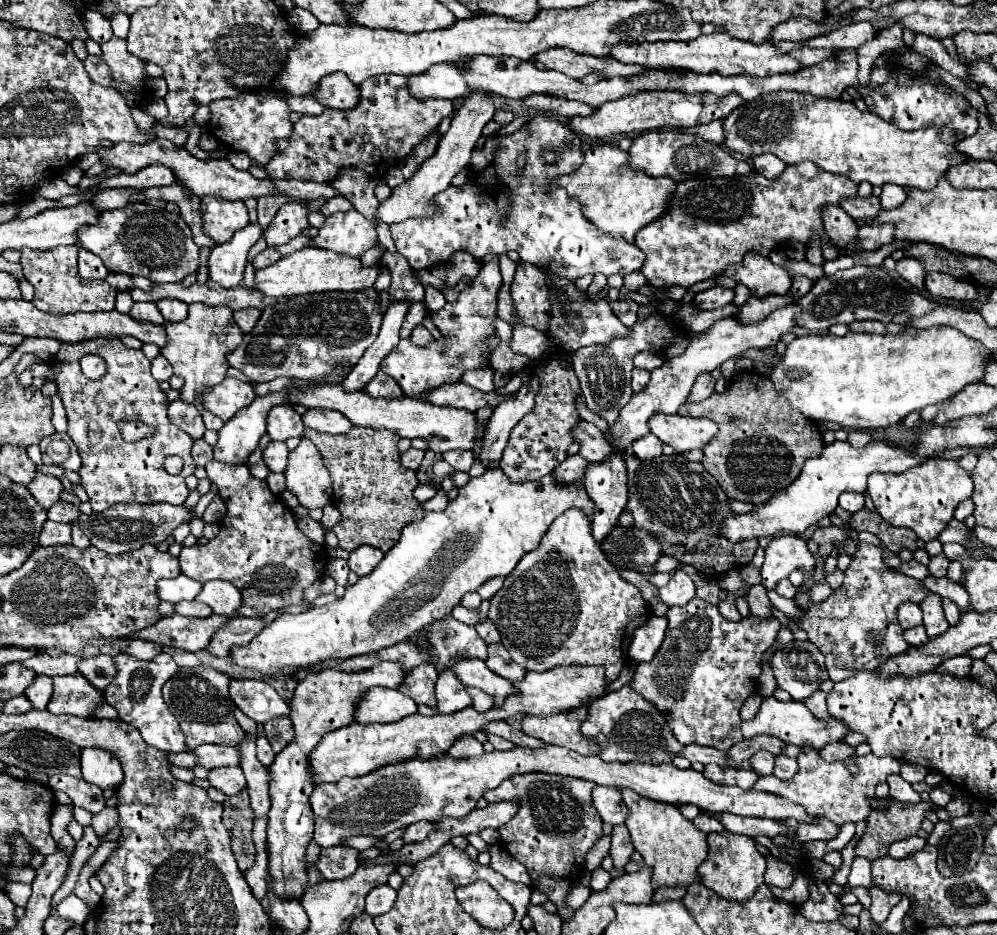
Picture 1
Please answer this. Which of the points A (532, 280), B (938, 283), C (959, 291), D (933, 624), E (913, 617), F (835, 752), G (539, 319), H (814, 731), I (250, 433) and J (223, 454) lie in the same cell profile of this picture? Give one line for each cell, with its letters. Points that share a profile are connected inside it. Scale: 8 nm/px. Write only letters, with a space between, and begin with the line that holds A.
A G
B C
D
E
F
H
I J

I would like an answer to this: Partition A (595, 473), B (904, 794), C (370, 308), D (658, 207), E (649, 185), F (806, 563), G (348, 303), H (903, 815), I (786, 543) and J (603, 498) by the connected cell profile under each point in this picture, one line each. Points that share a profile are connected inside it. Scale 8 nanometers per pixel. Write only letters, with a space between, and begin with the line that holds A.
A J
B
C G
D E
F I
H

